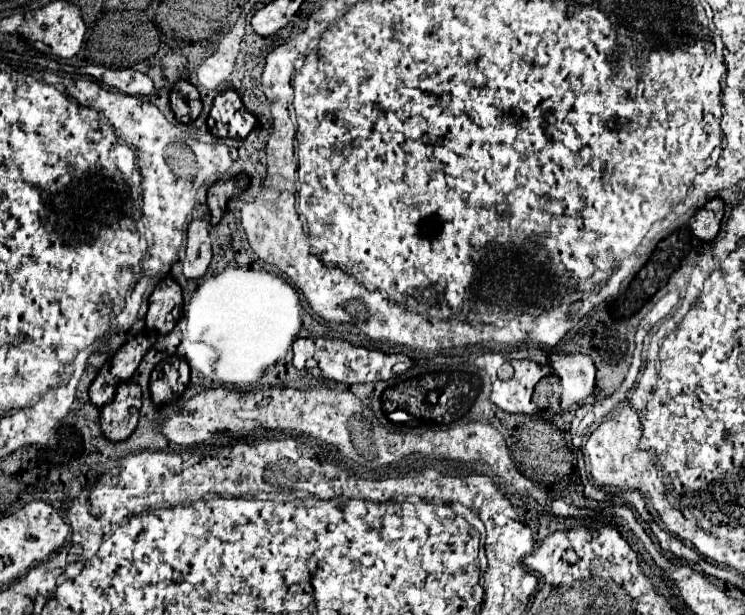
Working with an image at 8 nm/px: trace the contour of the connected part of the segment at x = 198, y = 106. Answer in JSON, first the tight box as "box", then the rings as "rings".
{"box":[170,81,202,123],"rings":[[[188,81],[176,83],[170,93],[170,107],[180,123],[196,121],[198,115],[202,113],[202,101],[198,89]]]}

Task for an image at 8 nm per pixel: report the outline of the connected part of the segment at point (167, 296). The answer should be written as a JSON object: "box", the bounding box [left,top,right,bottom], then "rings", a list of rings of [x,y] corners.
{"box":[146,277,182,335],"rings":[[[168,277],[160,281],[154,293],[150,295],[146,331],[166,335],[180,317],[182,317],[182,289],[172,277]]]}

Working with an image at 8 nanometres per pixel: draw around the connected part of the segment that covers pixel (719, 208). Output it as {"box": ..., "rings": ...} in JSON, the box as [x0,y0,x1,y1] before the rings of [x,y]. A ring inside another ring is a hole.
{"box":[690,197,724,241],"rings":[[[714,197],[702,209],[698,209],[696,215],[690,219],[690,229],[694,237],[702,241],[714,239],[718,235],[722,217],[724,217],[724,201],[720,197]]]}

